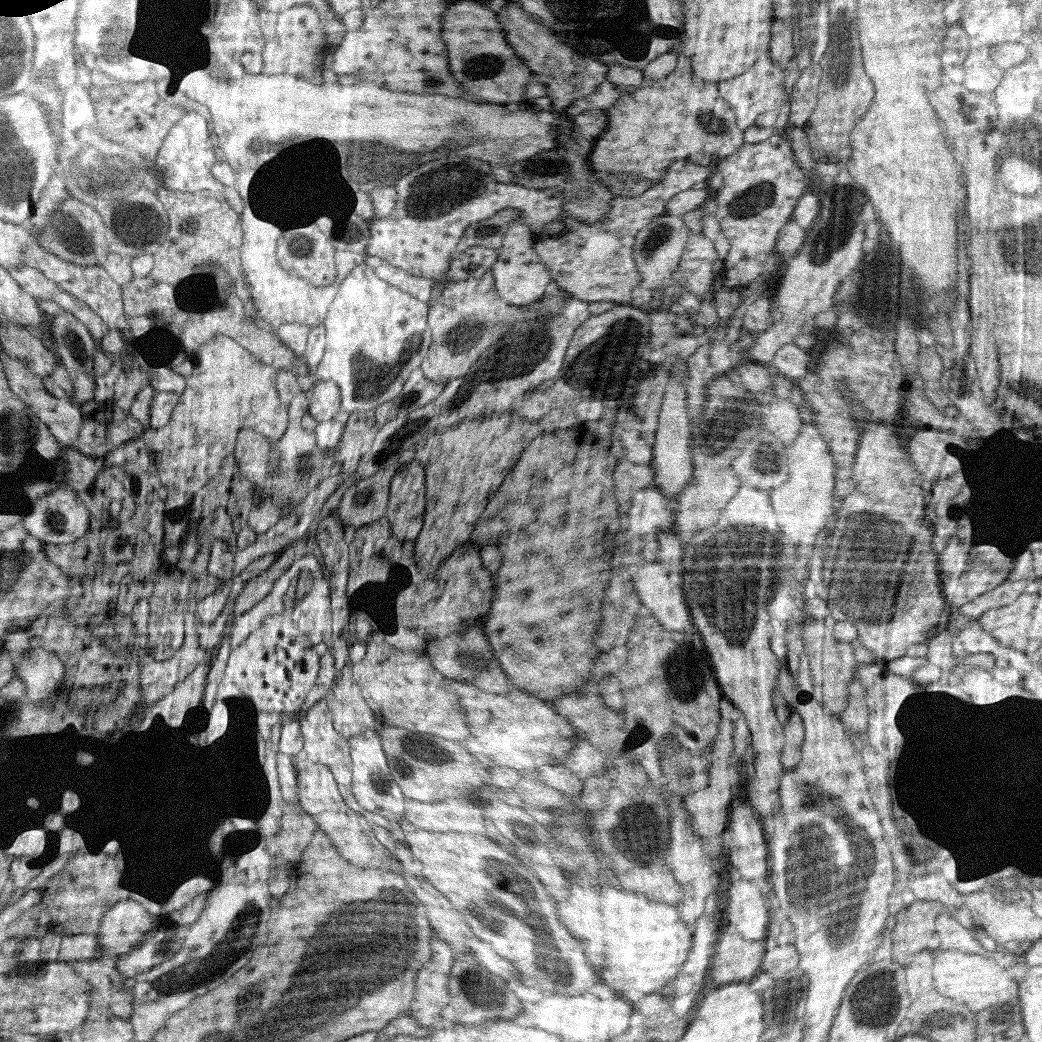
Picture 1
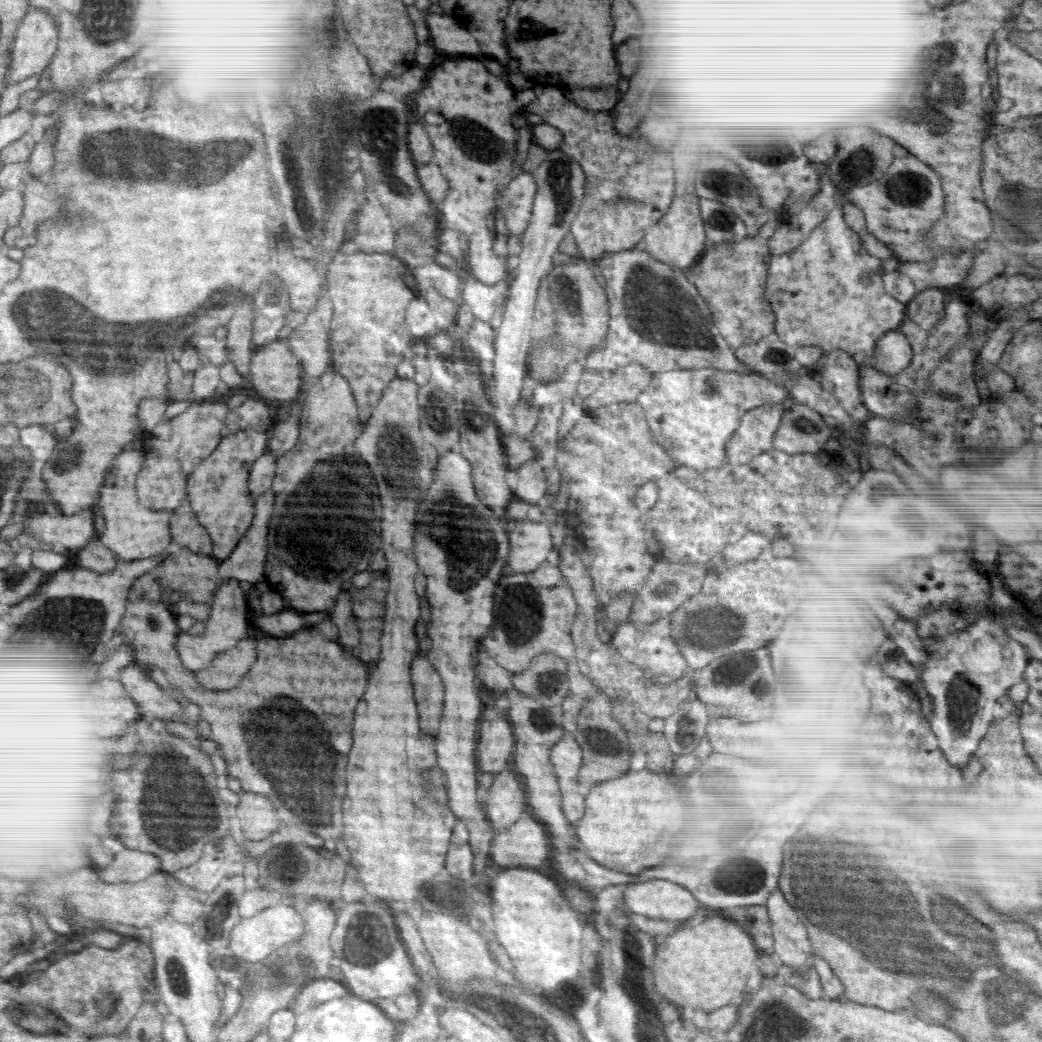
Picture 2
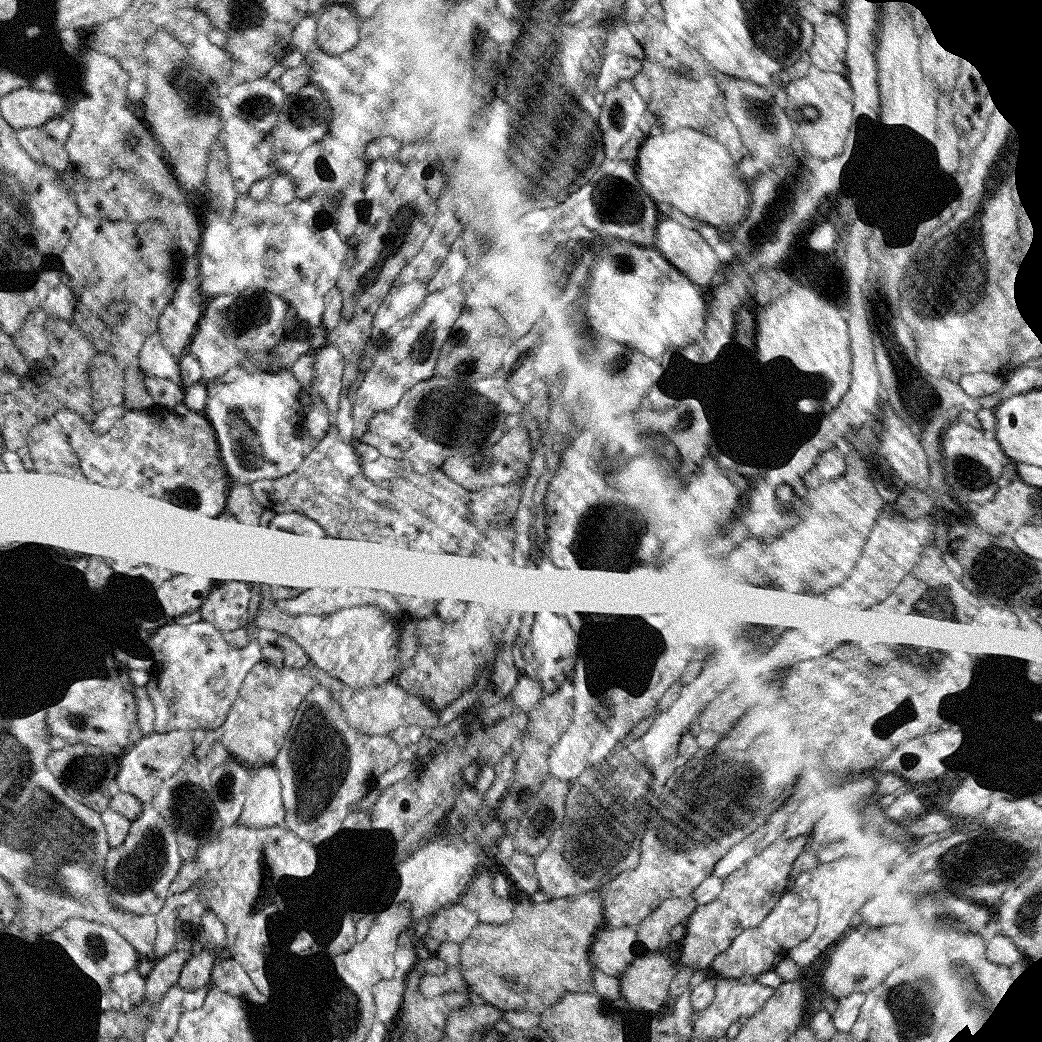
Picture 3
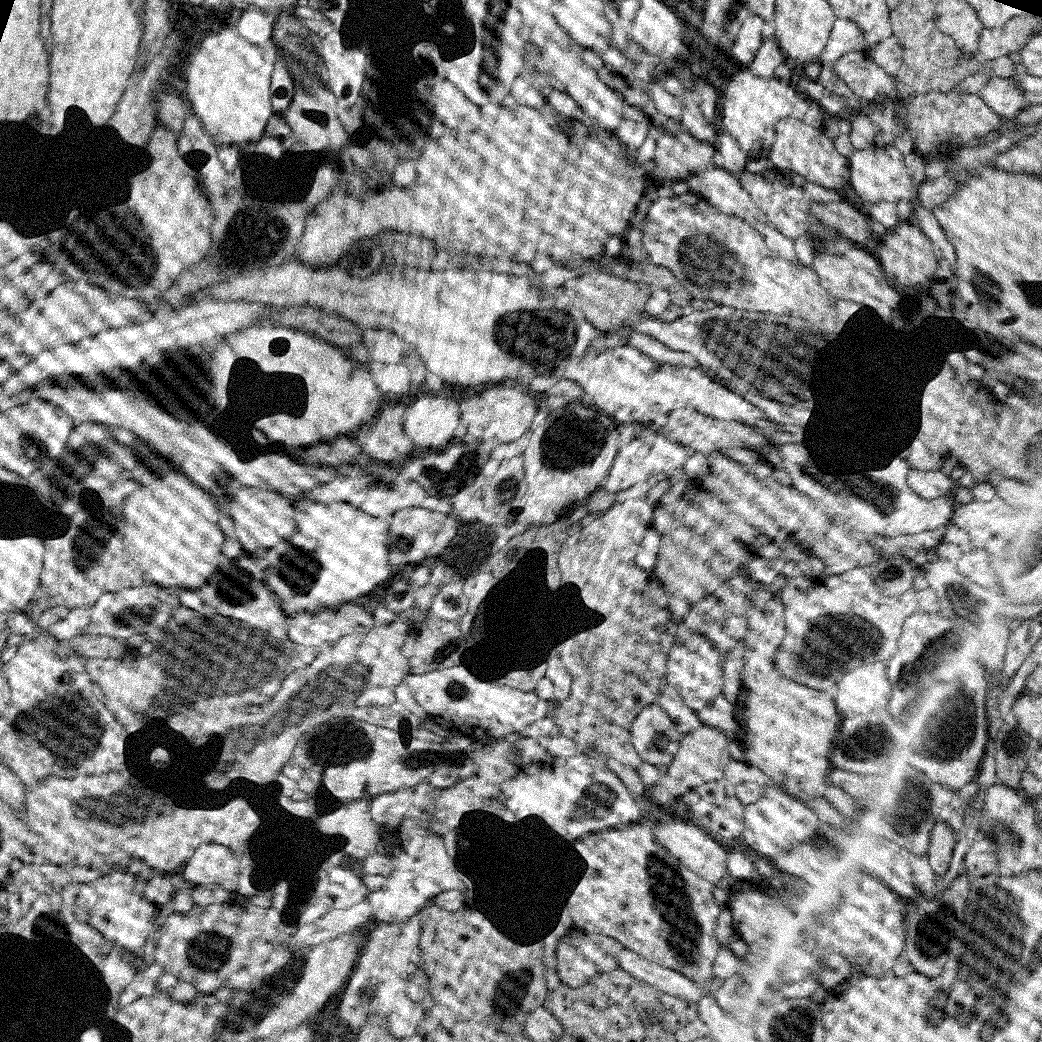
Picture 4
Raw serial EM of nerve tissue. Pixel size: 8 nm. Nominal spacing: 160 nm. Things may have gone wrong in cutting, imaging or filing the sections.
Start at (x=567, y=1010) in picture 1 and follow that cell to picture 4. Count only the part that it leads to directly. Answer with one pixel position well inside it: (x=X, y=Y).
(x=261, y=512)

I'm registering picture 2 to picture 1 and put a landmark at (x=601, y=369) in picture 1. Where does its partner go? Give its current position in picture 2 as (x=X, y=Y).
(x=580, y=344)

